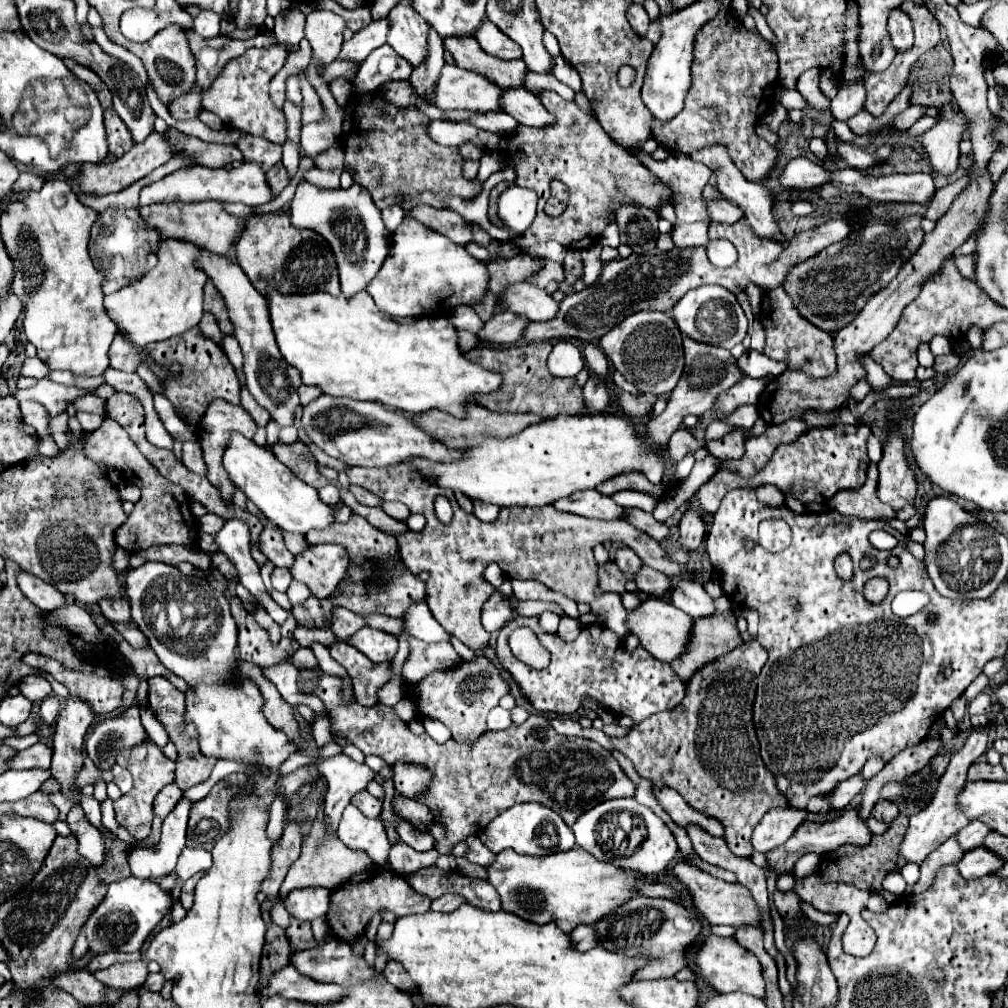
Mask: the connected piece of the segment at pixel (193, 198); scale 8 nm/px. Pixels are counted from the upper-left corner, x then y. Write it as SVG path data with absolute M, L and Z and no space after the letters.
M243 163L237 169L209 169L201 165L179 169L163 179L149 183L141 189L139 205L153 205L153 203L199 203L199 201L239 201L249 207L265 205L275 199L271 187L267 185L265 173L259 165Z

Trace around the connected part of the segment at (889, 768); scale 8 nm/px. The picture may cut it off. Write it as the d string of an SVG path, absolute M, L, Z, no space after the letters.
M923 739L923 743L919 743L919 747L911 747L911 749L903 751L903 755L897 755L895 759L891 759L891 763L887 763L883 767L883 771L879 771L867 783L867 789L865 789L863 799L859 803L861 819L869 817L873 805L879 801L879 791L883 785L887 785L891 781L903 781L903 779L907 779L907 775L915 775L917 771L921 771L927 765L927 761L931 757L937 755L939 749L941 749L941 743Z

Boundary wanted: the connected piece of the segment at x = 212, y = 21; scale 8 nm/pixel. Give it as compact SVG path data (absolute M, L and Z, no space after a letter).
M201 11L193 19L193 31L203 39L211 39L219 35L219 15L211 15L211 11Z

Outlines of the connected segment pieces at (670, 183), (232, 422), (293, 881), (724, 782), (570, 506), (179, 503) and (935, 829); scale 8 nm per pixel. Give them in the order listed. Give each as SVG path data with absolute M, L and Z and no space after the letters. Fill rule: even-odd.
M627 147L627 151L637 157L645 167L652 173L655 173L659 179L663 179L663 183L667 187L671 187L673 191L673 207L677 213L677 223L671 229L671 239L677 247L697 247L697 245L707 245L709 237L707 237L707 227L711 223L711 219L707 219L707 211L703 207L703 187L707 185L709 177L711 177L711 169L705 167L699 161L689 159L687 155L679 155L679 153L671 153L667 159L663 161L655 161L649 153L645 151L633 151L631 147Z
M211 401L211 405L207 407L203 419L201 419L201 431L199 431L199 437L201 437L201 447L203 447L203 457L205 457L205 463L209 467L207 471L207 479L221 491L223 499L231 499L233 495L233 483L227 479L227 473L223 471L223 465L221 465L221 457L223 457L223 447L227 445L227 435L231 431L239 431L243 433L245 437L253 439L255 435L255 429L257 429L257 423L251 419L251 415L241 407L241 405L233 405L229 401Z
M323 781L323 791L319 793L319 809L317 809L317 817L311 821L311 831L307 835L307 839L303 841L303 851L301 857L291 865L281 889L279 889L279 897L281 901L287 897L289 891L297 889L297 887L329 887L329 889L337 889L341 887L343 881L347 881L353 875L359 875L361 869L365 867L375 867L375 863L369 859L367 853L361 851L353 851L349 849L341 839L337 839L337 833L331 831L327 817L325 817L325 795L327 795L327 783Z
M755 639L735 647L733 651L725 653L721 659L715 659L693 673L693 677L687 681L687 693L675 709L647 717L645 721L633 725L625 737L607 737L603 731L595 727L583 729L571 717L553 717L549 719L549 723L555 731L559 731L565 737L585 737L585 739L597 741L607 751L613 751L613 749L621 751L633 761L637 773L645 779L651 779L651 781L663 779L693 809L719 819L725 825L723 839L729 843L729 849L739 857L749 857L753 851L751 833L755 825L761 821L761 817L773 807L783 807L783 809L789 807L787 797L777 789L775 775L765 767L759 755L759 741L753 727L753 701L755 701L755 689L757 689L757 675L763 669L765 661L767 661L767 651Z
M597 489L575 491L569 497L557 499L553 507L557 511L567 511L567 513L575 513L581 517L595 517L595 519L617 519L625 511L611 497L601 495Z
M113 419L103 421L103 425L87 433L83 439L83 451L87 459L93 463L105 463L113 465L121 471L125 479L139 479L141 499L135 503L135 509L127 515L127 521L115 531L115 543L123 547L127 553L143 551L153 545L165 545L165 543L177 543L177 545L191 545L197 539L197 527L195 517L189 511L189 499L185 499L185 493L181 487L167 481L137 449L137 445L129 439L127 431L115 423ZM191 527L193 527L193 541L191 541Z
M979 727L979 729L975 729L975 731L969 733L965 747L951 757L951 763L949 763L945 775L941 777L941 781L939 781L939 785L935 789L933 801L921 813L917 813L917 815L911 817L909 829L907 829L905 839L901 843L901 849L899 849L901 863L907 863L907 861L921 863L931 851L935 851L939 845L943 845L951 835L955 835L957 831L961 831L963 827L967 827L969 819L963 819L963 815L959 815L959 809L955 807L955 787L959 787L959 783L965 783L969 765L973 761L977 761L979 757L983 757L983 753L987 751L987 739L989 739L989 731L987 729L989 727Z

